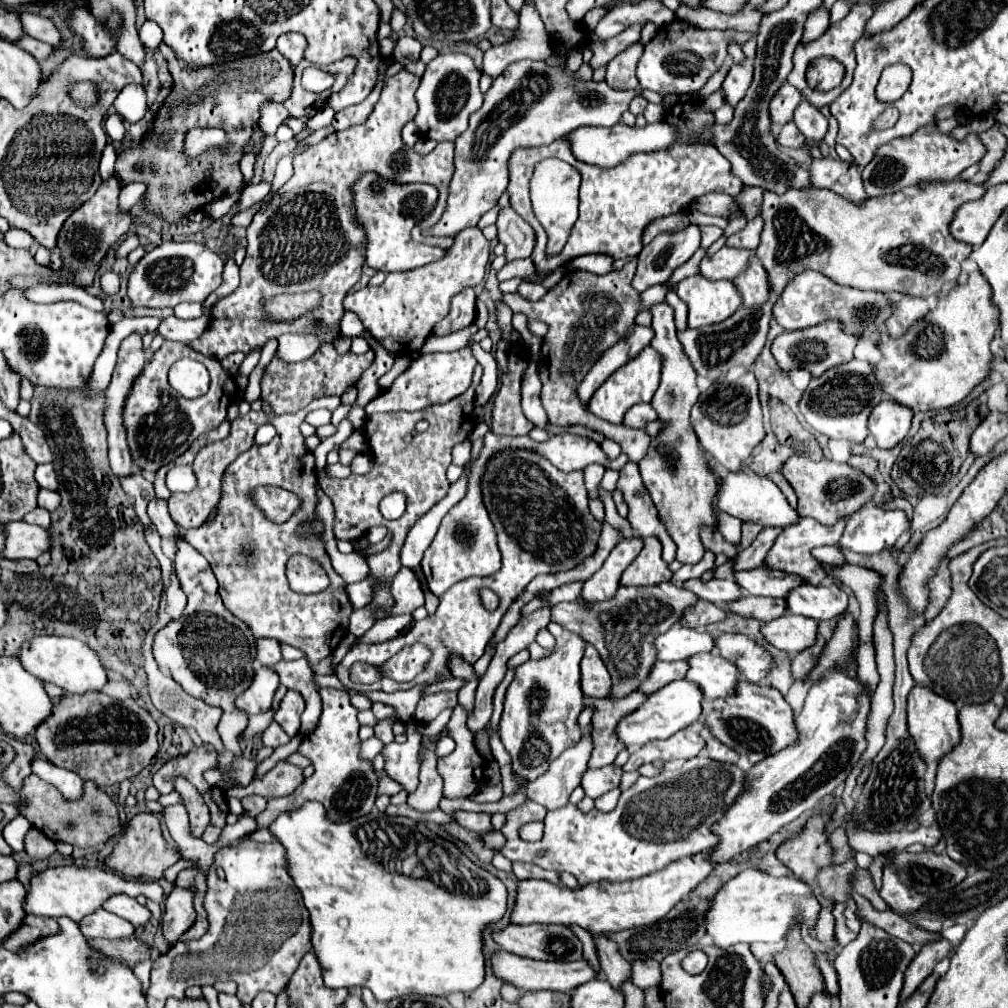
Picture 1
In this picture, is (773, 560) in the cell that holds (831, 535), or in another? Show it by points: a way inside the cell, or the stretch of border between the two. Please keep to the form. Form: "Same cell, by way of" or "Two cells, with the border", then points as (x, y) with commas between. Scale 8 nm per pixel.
Same cell, by way of (778, 546)

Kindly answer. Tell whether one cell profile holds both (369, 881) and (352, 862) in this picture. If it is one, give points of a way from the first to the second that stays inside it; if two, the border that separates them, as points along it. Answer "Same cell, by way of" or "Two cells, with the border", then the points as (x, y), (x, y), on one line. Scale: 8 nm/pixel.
Same cell, by way of (367, 866)

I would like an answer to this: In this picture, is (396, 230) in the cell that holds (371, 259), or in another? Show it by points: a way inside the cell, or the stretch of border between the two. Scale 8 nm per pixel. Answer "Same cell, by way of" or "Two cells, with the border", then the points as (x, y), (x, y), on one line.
Same cell, by way of (379, 252)

